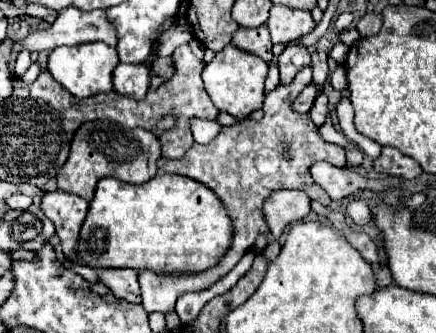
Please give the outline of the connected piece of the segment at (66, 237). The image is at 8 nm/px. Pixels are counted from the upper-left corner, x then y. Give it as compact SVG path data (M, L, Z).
M52 191L42 197L40 209L56 225L56 235L60 239L64 255L74 259L80 225L88 211L88 201L64 191Z

